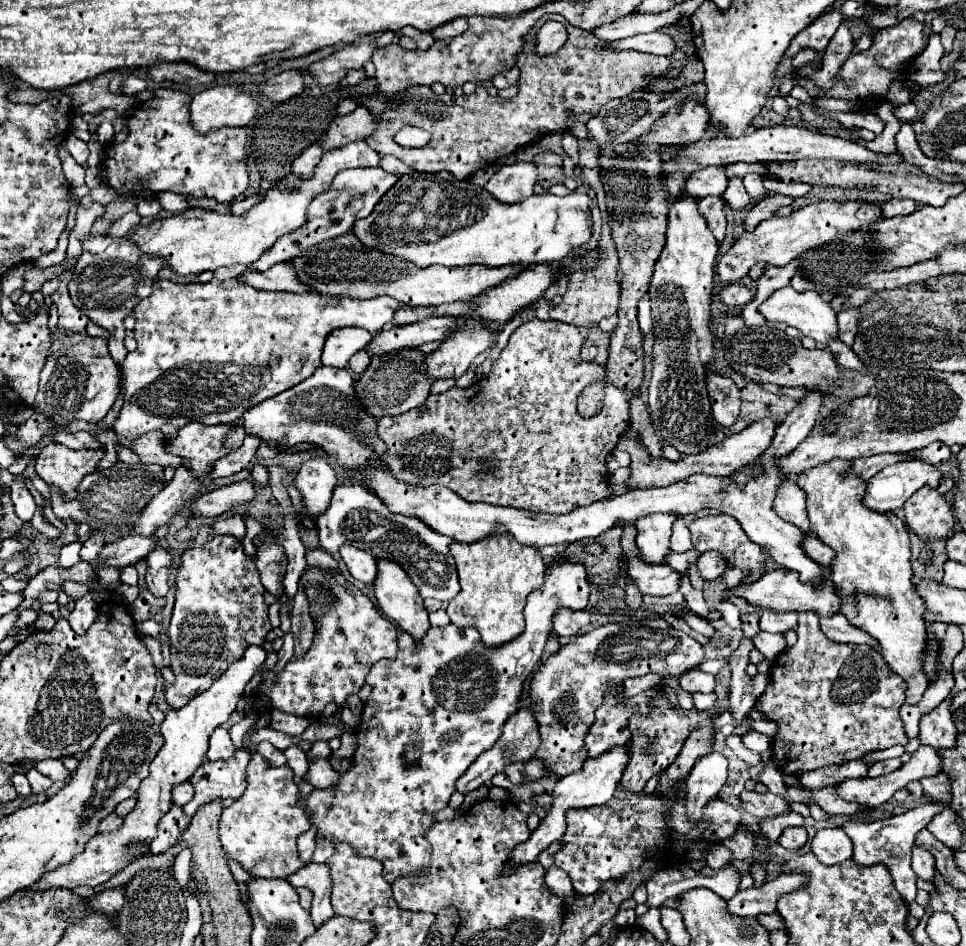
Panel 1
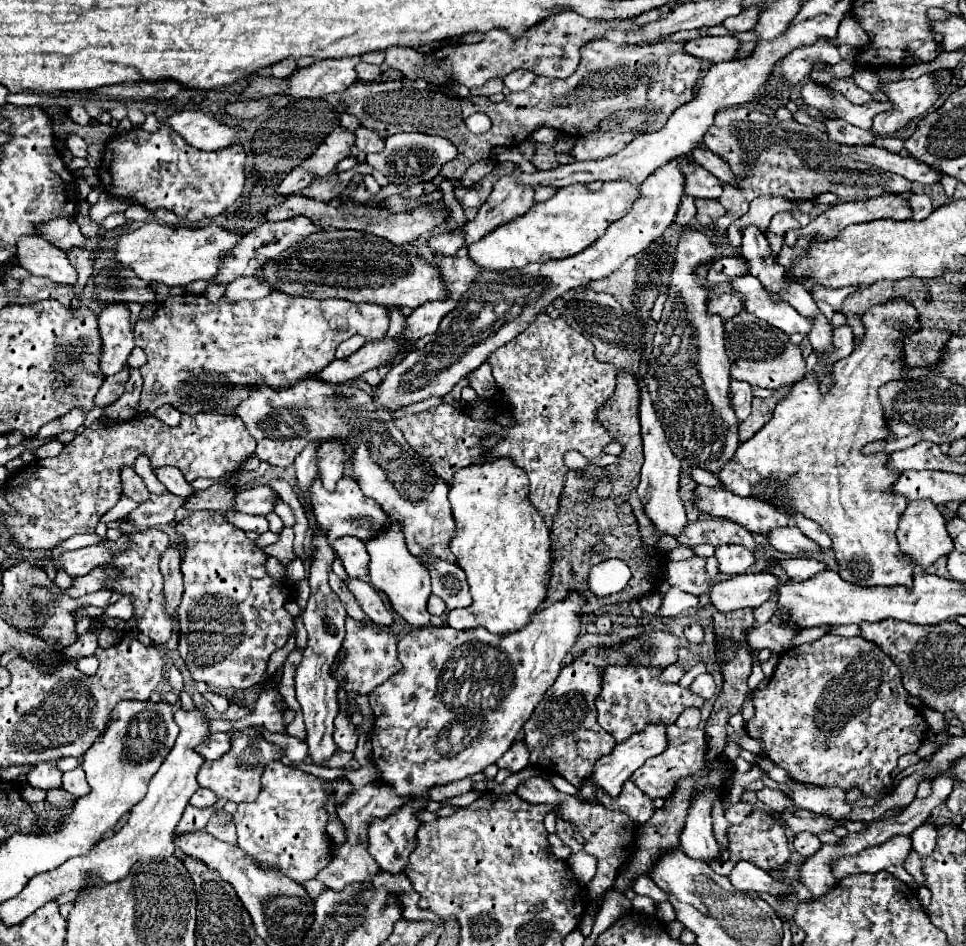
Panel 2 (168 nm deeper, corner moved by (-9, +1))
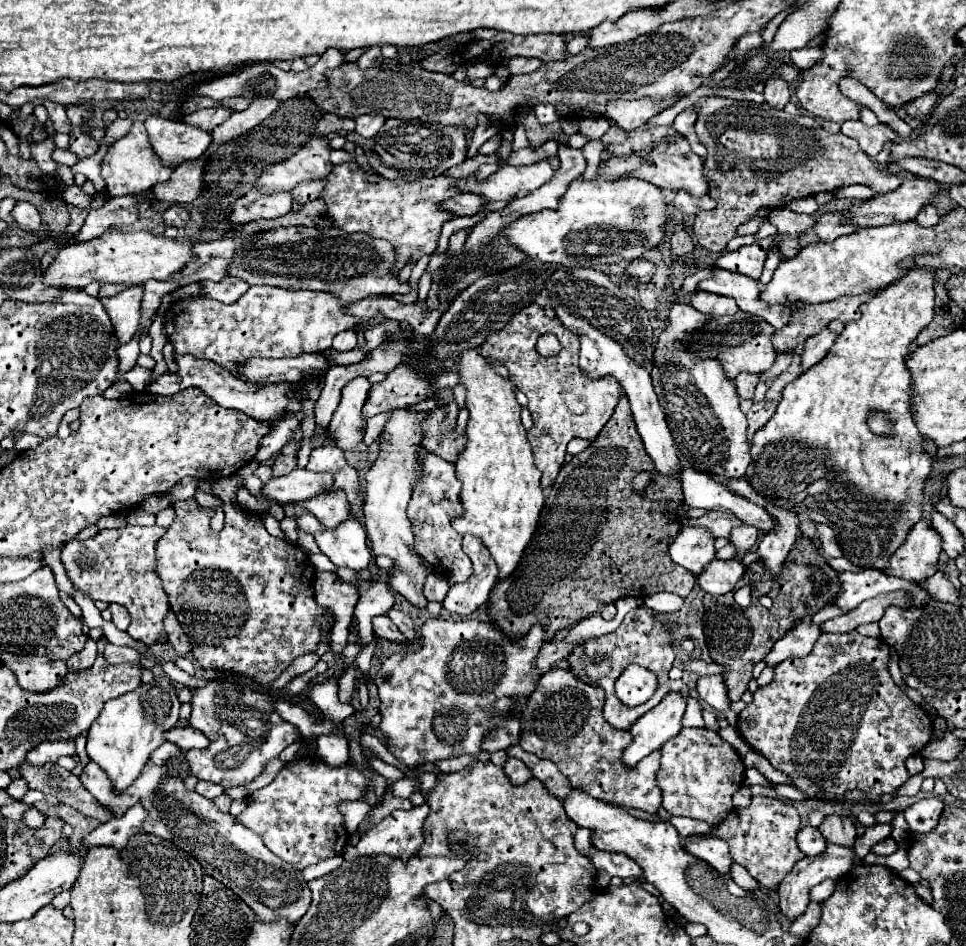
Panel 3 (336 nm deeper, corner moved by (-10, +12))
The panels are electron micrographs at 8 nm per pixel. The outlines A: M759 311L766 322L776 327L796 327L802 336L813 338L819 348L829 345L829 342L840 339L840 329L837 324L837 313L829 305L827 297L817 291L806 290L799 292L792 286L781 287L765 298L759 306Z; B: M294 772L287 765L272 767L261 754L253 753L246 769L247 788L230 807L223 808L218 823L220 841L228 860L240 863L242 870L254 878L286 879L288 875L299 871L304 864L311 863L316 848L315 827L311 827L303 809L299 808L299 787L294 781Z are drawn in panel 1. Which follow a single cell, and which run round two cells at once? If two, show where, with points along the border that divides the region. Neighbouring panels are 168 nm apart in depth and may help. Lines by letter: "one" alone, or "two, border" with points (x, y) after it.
A: one
B: two, border (311, 828), (305, 830), (295, 840), (296, 849), (299, 854), (298, 857), (303, 864)

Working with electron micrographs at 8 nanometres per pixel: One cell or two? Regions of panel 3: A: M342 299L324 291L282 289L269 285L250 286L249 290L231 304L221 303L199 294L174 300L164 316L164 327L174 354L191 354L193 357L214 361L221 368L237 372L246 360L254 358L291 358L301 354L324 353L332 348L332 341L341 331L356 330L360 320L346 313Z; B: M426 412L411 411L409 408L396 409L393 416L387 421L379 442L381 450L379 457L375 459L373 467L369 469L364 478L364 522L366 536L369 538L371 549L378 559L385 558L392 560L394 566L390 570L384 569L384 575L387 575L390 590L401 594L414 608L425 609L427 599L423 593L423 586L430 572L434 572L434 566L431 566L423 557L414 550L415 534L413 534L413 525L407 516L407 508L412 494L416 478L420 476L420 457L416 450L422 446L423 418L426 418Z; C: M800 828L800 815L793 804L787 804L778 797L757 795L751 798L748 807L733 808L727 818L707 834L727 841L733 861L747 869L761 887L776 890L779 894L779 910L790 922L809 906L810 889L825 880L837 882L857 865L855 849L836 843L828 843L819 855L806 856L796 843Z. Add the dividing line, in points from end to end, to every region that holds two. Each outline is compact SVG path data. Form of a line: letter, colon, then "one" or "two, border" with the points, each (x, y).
A: one
B: one
C: two, border (805, 856), (792, 867), (779, 882), (776, 889)

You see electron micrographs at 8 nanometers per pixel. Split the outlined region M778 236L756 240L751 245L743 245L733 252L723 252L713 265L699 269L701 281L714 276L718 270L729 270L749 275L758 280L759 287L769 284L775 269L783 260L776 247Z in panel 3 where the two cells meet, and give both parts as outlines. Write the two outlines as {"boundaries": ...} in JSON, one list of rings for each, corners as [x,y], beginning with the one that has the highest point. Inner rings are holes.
{"boundaries":[[[[771,236],[764,240],[756,240],[751,245],[743,245],[733,252],[723,252],[713,265],[699,269],[701,281],[714,276],[718,270],[729,270],[743,275],[749,275],[752,279],[759,280],[761,272],[770,248],[777,245],[778,236]]],[[[776,246],[770,248],[767,253],[767,258],[764,264],[764,269],[761,272],[761,275],[758,280],[759,287],[765,286],[769,284],[769,280],[773,278],[773,274],[775,269],[781,261],[783,260],[781,253],[779,252],[779,248]]]]}

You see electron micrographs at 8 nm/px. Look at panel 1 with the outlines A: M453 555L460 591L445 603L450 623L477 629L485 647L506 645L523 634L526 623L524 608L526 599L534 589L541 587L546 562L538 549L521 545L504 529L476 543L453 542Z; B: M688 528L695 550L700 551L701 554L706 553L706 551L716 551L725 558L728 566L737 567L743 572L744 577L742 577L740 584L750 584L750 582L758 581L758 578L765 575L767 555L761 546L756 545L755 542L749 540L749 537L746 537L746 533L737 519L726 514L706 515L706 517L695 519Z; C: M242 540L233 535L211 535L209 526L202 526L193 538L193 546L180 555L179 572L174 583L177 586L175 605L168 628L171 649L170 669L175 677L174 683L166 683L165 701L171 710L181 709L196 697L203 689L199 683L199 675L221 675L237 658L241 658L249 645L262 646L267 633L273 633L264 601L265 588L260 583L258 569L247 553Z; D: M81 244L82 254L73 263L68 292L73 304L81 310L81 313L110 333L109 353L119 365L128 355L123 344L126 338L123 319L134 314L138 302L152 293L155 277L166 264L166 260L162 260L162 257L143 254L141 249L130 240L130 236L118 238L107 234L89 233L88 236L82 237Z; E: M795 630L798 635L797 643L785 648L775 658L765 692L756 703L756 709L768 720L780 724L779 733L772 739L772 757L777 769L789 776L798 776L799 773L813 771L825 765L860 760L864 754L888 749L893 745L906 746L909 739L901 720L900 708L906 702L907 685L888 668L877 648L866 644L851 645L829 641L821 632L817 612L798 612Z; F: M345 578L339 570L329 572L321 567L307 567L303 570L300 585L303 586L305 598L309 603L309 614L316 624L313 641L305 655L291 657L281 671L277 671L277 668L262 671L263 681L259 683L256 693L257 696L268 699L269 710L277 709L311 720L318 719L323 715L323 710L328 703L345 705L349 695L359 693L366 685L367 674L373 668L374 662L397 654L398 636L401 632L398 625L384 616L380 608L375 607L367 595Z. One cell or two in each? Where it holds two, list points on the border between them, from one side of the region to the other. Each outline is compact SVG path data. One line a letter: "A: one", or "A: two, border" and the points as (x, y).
A: one
B: one
C: one
D: one
E: one
F: one

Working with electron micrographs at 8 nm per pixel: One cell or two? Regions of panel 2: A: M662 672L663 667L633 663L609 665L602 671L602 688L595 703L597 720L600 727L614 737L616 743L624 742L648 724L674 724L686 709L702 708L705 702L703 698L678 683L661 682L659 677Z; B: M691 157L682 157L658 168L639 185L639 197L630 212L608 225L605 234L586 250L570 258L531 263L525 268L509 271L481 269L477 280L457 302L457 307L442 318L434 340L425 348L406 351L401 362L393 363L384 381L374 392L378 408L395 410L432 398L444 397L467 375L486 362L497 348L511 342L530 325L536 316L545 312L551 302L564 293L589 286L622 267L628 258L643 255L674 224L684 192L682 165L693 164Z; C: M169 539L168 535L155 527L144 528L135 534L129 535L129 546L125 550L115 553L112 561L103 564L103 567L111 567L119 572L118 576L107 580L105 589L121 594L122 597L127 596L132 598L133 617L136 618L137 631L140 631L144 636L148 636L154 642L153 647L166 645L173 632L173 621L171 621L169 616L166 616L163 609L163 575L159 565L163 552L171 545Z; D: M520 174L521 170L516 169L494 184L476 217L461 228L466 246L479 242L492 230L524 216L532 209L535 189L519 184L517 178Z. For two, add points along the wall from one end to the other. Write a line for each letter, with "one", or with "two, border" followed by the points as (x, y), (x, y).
A: one
B: one
C: one
D: one

